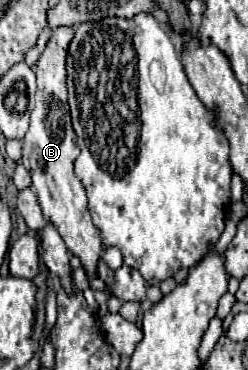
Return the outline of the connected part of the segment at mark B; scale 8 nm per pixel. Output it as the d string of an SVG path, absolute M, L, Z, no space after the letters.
M72 26L56 28L36 64L36 84L38 84L36 108L32 110L30 128L24 136L22 164L32 176L32 190L38 196L44 218L56 226L66 248L80 258L86 276L92 278L96 276L96 264L102 254L102 240L88 214L88 200L84 186L80 184L80 180L76 180L74 174L74 160L78 158L80 148L76 144L76 134L70 120L68 90L66 90L66 54L72 36L74 36Z

